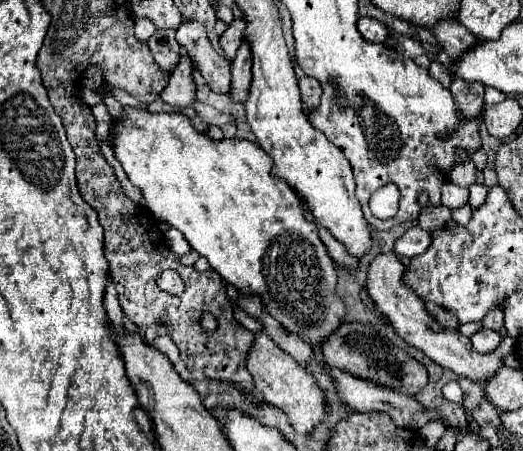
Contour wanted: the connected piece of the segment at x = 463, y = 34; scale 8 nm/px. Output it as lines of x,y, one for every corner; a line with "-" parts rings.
454,17
446,21
438,21
438,25
430,27
430,33
442,43
444,51
450,57
460,57
466,49
470,49
476,43
476,37

